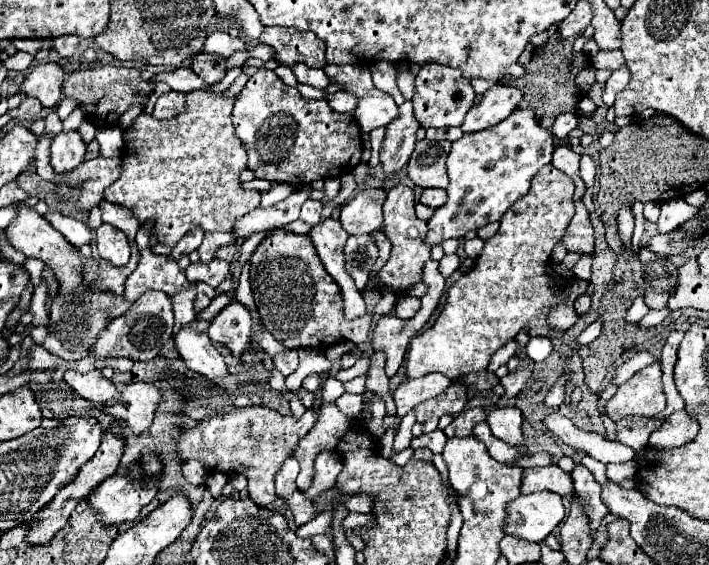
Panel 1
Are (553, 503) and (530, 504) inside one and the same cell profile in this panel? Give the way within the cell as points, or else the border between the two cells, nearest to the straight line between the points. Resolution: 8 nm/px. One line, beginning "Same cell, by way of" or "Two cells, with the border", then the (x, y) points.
Same cell, by way of (540, 502)

